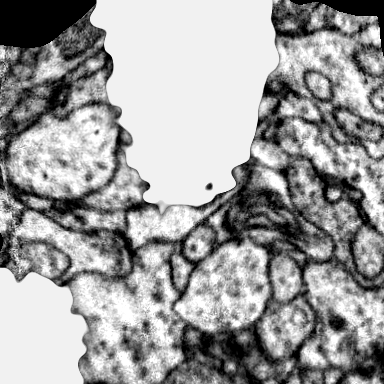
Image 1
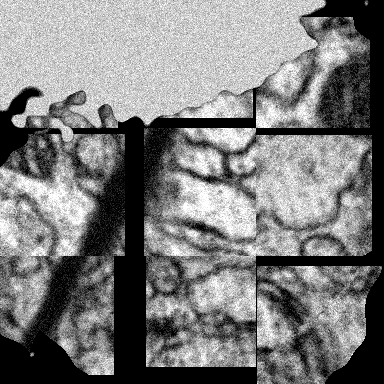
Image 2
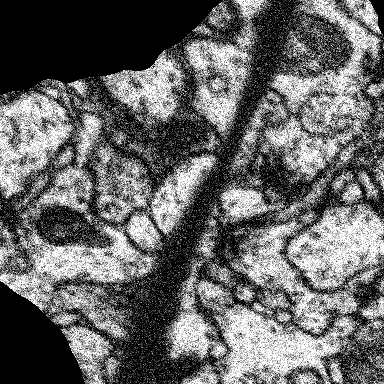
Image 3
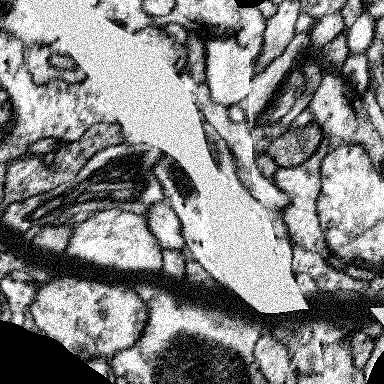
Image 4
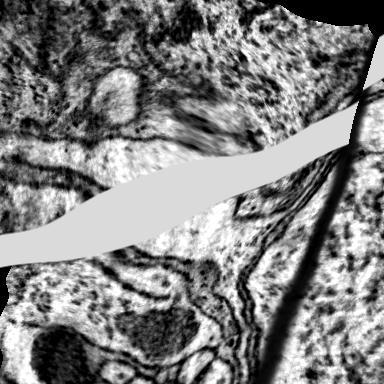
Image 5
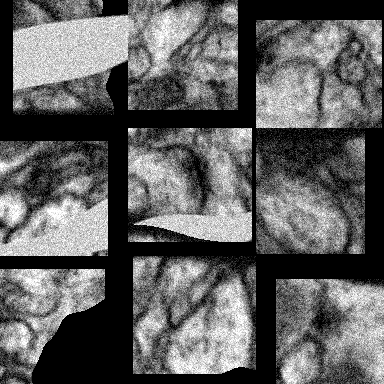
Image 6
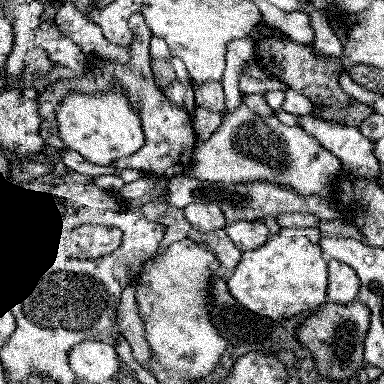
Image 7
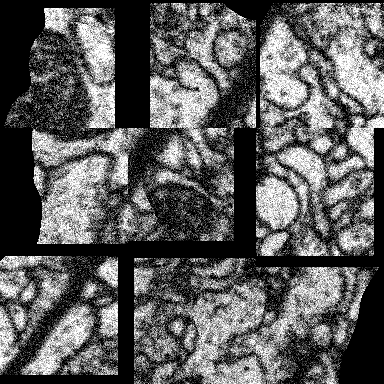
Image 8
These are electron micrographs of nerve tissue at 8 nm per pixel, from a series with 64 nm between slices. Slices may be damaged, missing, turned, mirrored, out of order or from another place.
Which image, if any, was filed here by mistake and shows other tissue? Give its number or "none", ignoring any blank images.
5

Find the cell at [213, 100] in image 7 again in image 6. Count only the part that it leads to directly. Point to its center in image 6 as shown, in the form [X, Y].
[138, 62]

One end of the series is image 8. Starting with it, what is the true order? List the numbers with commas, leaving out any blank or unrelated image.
8, 2, 4, 1, 6, 3, 7

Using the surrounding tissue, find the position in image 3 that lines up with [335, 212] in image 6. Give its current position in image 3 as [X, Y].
[124, 104]

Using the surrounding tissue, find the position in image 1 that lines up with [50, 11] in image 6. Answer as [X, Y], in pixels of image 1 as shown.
[324, 230]

